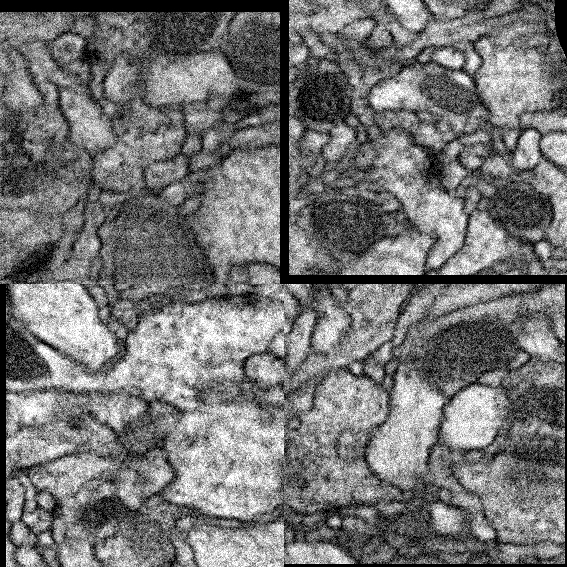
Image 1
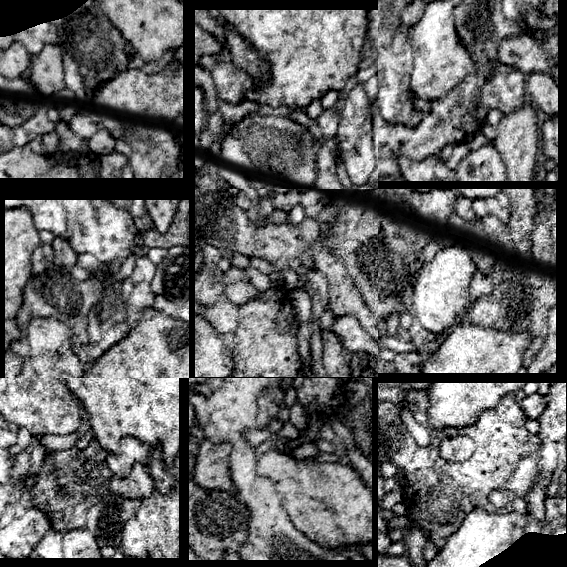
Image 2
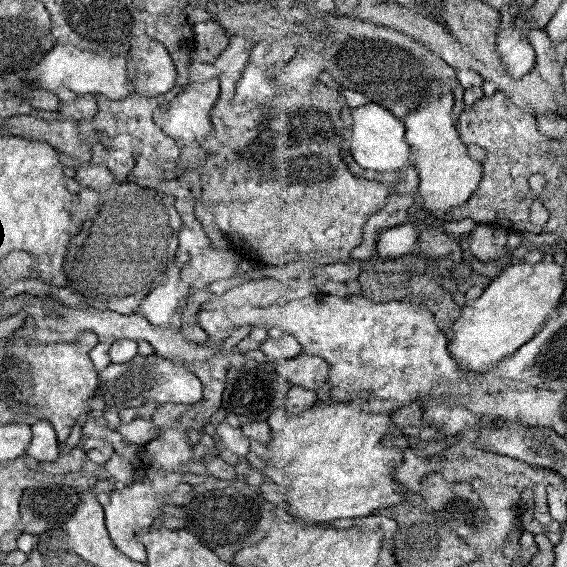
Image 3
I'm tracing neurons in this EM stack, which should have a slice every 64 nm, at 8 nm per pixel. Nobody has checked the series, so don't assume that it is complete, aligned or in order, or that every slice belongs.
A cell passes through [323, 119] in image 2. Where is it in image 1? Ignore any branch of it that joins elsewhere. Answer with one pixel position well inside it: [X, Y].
[174, 194]

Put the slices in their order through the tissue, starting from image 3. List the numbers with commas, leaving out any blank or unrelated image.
3, 1, 2

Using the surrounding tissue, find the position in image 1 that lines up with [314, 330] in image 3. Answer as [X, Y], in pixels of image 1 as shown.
[257, 330]

